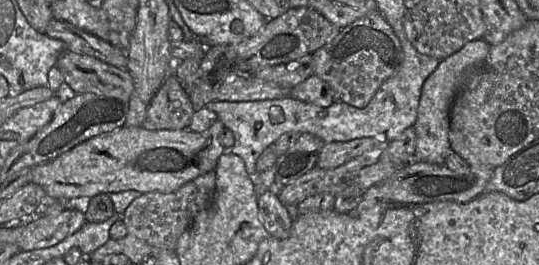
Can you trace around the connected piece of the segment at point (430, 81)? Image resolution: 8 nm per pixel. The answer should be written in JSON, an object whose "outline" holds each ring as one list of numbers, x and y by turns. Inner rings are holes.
{"outline":[[478,39,466,43,460,50,440,61,437,69,425,81,414,128,416,131,416,161,445,165,451,144,449,141,450,111,453,102,467,77,486,60,490,46]]}

